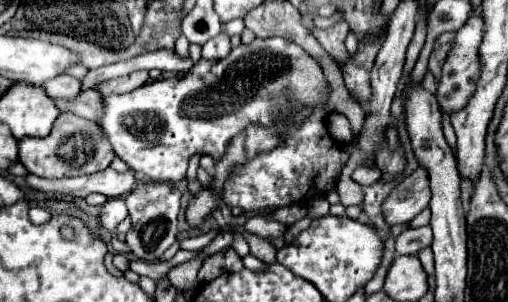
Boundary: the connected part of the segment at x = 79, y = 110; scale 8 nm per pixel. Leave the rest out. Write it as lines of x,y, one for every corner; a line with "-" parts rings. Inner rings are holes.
82,90
78,98
52,98
60,112
72,112
80,118
98,122
102,114
102,100
96,90

